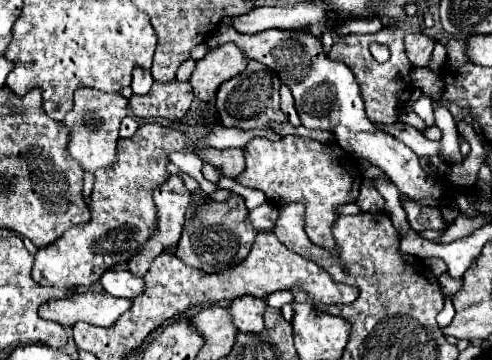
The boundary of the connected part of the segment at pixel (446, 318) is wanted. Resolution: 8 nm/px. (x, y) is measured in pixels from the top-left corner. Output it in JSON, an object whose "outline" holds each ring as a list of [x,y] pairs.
{"outline":[[[446,298],[442,311],[436,317],[436,321],[440,328],[446,327],[455,316],[455,309],[451,298]]]}

